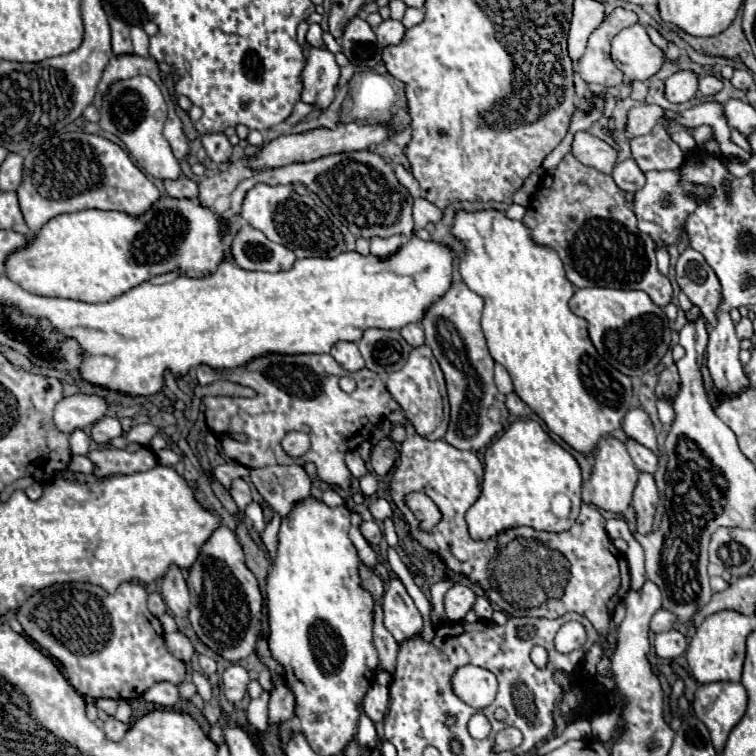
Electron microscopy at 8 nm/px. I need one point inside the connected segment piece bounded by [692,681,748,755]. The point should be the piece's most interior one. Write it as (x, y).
(719, 706)

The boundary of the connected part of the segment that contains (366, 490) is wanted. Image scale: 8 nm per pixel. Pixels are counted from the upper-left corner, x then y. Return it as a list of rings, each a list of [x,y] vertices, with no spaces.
[[[368,471],[366,475],[360,477],[360,489],[362,489],[362,493],[364,493],[366,497],[374,495],[374,491],[378,489],[378,481],[376,481],[376,477],[374,477],[372,471]]]

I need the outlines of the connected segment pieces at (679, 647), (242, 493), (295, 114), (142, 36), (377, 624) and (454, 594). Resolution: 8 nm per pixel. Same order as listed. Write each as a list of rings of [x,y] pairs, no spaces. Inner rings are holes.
[[[674,629],[666,631],[666,633],[656,633],[654,649],[656,649],[658,657],[662,657],[662,659],[680,657],[686,651],[686,637]]]
[[[234,479],[231,483],[229,492],[232,499],[236,501],[236,505],[238,505],[238,513],[240,513],[240,517],[246,519],[244,509],[252,503],[252,495],[250,495],[250,487],[248,487],[248,483],[246,483],[244,479]]]
[[[298,101],[296,107],[294,107],[294,111],[292,111],[292,115],[286,119],[286,123],[288,123],[288,125],[296,125],[300,119],[304,119],[304,117],[306,117],[308,113],[312,113],[312,111],[314,111],[312,105],[306,105],[306,103]]]
[[[132,27],[132,43],[134,43],[136,55],[148,57],[148,35],[144,33],[142,27]]]
[[[380,605],[376,607],[376,617],[374,617],[374,645],[380,655],[380,669],[384,669],[392,675],[392,671],[396,667],[398,643],[382,623],[382,607]]]
[[[466,585],[450,587],[444,597],[448,621],[462,621],[464,615],[472,609],[474,601],[476,601],[476,593],[470,587],[466,587]]]

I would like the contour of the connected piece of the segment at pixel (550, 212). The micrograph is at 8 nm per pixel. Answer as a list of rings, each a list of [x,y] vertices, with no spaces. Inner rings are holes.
[[[572,153],[544,175],[522,223],[530,229],[530,237],[536,245],[552,247],[558,253],[572,285],[640,289],[648,293],[658,307],[670,303],[672,285],[668,277],[658,273],[654,243],[638,231],[624,191],[610,175],[594,167],[584,167]]]

